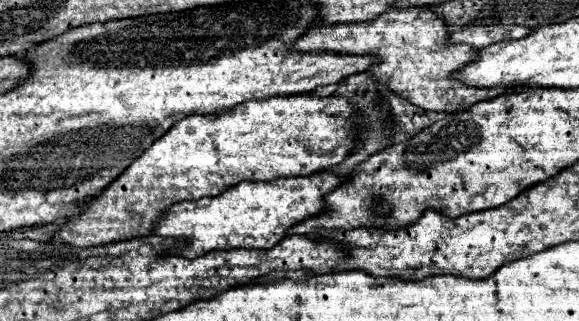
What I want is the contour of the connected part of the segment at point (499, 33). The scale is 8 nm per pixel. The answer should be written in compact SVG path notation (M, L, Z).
M466 25L466 29L450 33L450 43L466 43L472 49L480 51L490 43L506 41L506 39L522 39L530 33L528 27L522 25Z

